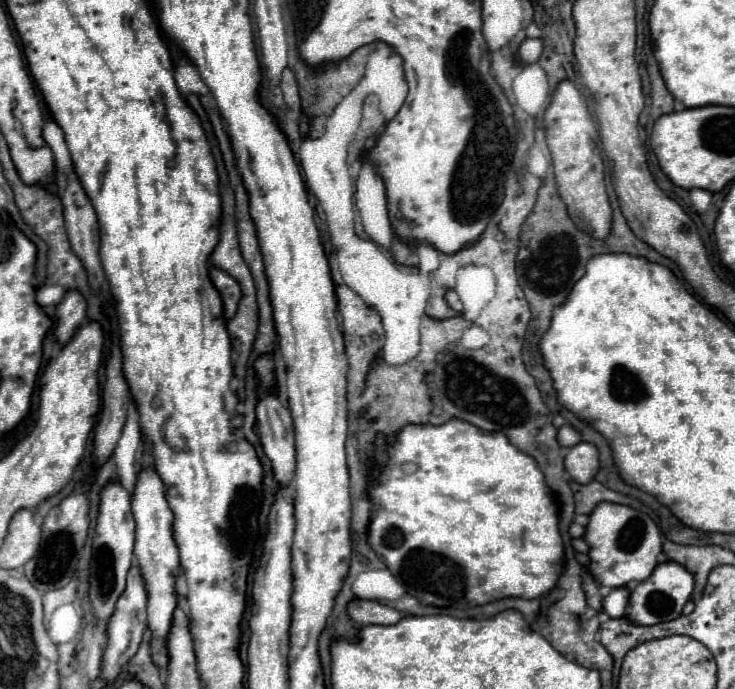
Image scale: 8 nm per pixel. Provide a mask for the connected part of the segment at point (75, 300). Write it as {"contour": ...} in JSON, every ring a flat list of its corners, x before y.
{"contour":[[66,293,66,297,56,307,58,325,54,331,54,339,64,345,72,339,80,323,86,319,86,301,80,293]]}

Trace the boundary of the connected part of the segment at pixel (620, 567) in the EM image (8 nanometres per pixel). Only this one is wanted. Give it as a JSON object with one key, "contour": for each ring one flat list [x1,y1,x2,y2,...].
{"contour":[[598,503,590,513,590,521,586,525,584,541,590,551,588,573,606,587,626,587,630,581,644,581,650,577,654,567,658,565,658,555,662,553,662,539,656,523,646,515,626,505,616,503]]}

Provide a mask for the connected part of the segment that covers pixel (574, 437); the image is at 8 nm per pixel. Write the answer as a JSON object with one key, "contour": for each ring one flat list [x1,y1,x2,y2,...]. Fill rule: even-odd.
{"contour":[[562,425,562,427,558,429,556,439,558,439,558,443,560,443,562,447,572,447,572,445,580,443,580,433,578,433,574,427,570,427,570,425]]}

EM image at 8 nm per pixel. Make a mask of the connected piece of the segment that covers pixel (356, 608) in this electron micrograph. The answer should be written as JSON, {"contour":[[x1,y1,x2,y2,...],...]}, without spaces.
{"contour":[[352,599,348,603,348,615,358,625,394,625,404,617,396,609,368,599]]}

